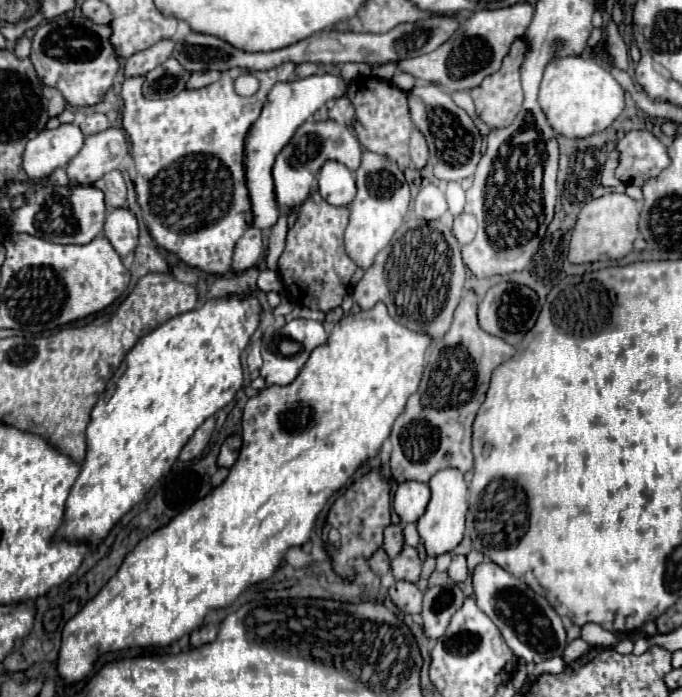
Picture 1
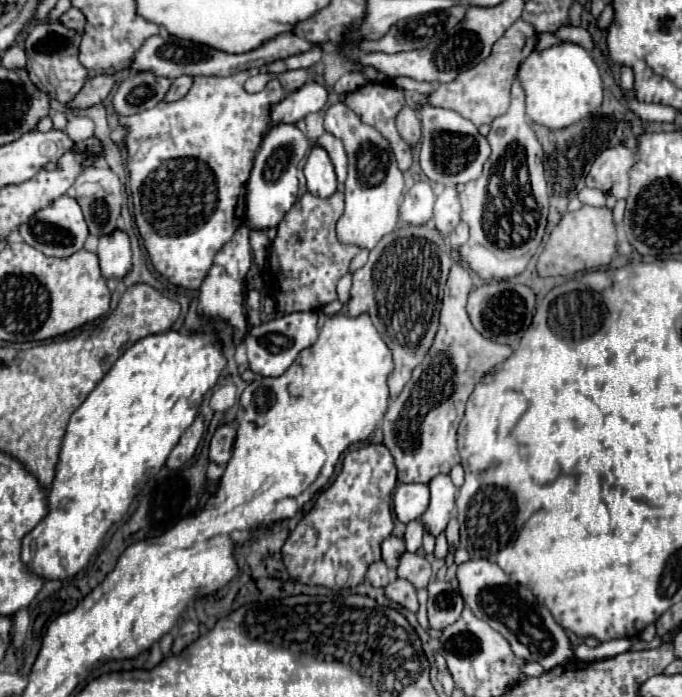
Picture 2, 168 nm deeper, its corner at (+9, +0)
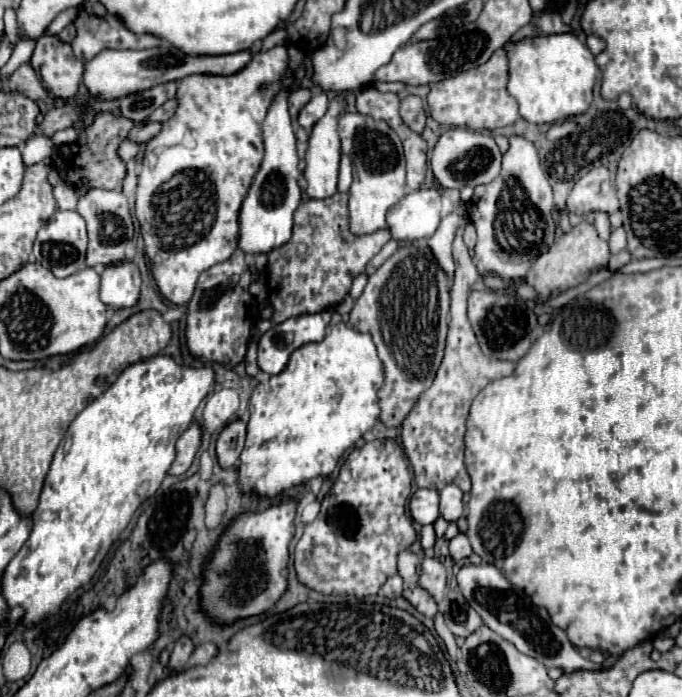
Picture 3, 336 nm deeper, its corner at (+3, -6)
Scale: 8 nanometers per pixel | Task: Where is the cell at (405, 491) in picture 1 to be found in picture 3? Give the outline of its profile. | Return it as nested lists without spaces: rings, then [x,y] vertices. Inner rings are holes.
[[[417,489],[411,497],[409,509],[417,523],[435,523],[435,519],[439,517],[439,493],[433,489]]]

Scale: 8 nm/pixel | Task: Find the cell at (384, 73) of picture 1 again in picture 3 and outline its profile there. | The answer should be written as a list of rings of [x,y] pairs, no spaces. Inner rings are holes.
[[[335,97],[329,103],[327,113],[315,123],[311,135],[309,135],[309,147],[305,153],[305,169],[303,177],[307,181],[307,195],[311,199],[325,199],[337,193],[337,173],[339,173],[339,159],[341,159],[341,141],[337,133],[337,117],[343,109],[343,99]]]

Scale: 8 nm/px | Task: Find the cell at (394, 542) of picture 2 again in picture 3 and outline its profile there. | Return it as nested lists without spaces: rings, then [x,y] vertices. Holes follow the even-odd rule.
[[[403,551],[399,555],[399,575],[403,577],[403,581],[405,581],[407,587],[417,585],[417,581],[419,581],[419,573],[417,573],[419,565],[421,565],[421,559],[415,553]]]

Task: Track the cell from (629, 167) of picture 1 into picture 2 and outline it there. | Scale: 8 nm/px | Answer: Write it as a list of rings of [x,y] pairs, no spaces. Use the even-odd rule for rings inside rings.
[[[627,145],[609,147],[595,159],[585,183],[615,199],[623,199],[629,193],[629,167],[633,167],[633,163],[637,163],[637,153]]]

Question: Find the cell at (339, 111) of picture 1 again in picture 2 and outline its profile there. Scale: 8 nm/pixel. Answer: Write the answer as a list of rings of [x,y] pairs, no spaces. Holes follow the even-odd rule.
[[[343,101],[333,103],[325,111],[325,131],[343,141],[349,157],[349,173],[343,183],[345,211],[337,221],[337,239],[359,249],[373,249],[379,239],[391,233],[397,225],[399,203],[403,195],[403,173],[399,171],[395,155],[381,133],[361,123],[359,117]]]

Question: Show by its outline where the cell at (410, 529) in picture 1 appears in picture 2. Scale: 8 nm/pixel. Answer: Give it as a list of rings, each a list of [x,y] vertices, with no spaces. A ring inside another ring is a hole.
[[[411,521],[407,527],[405,527],[405,545],[407,545],[407,551],[415,553],[419,547],[421,547],[421,537],[423,537],[423,525],[419,521]]]

